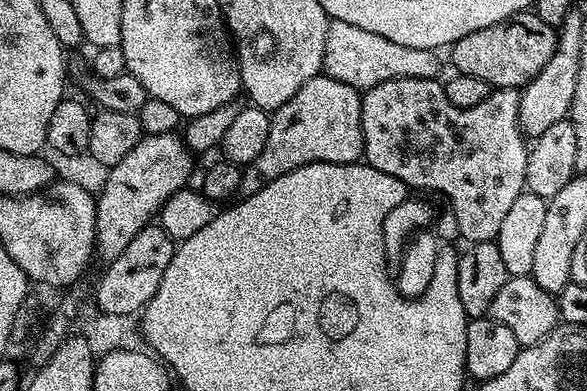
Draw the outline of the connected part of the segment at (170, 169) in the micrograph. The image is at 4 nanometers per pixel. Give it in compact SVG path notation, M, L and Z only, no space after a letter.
M177 132L152 136L145 134L140 138L138 146L134 147L122 162L109 168L106 185L99 192L96 204L96 255L99 260L102 259L101 262L107 263L116 259L138 231L153 222L166 200L170 199L170 195L185 188L194 168L192 160L194 157L191 150Z

